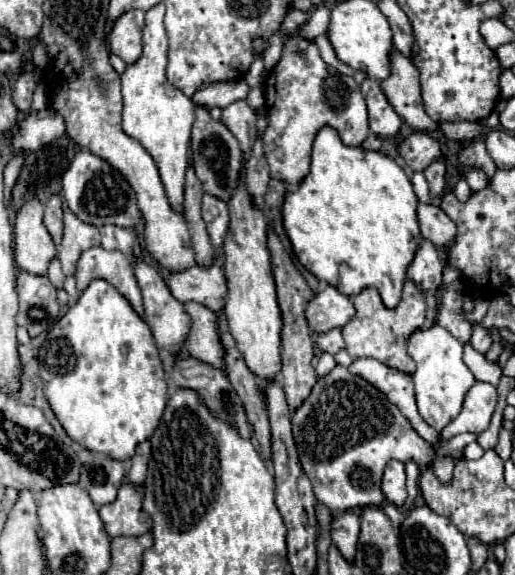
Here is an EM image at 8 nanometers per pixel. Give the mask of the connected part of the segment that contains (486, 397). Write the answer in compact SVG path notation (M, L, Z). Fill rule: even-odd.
M477 382L465 396L461 414L441 430L443 440L449 440L461 432L483 432L497 406L497 388L487 382Z

